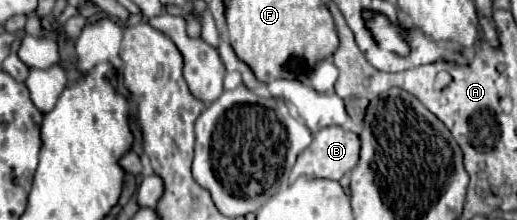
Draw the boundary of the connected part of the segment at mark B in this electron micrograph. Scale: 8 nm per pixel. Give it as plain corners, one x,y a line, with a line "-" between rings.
341,126
323,128
313,136
313,142
297,158
291,180
299,176
341,180
343,174
351,172
359,160
361,140
355,132
347,132

